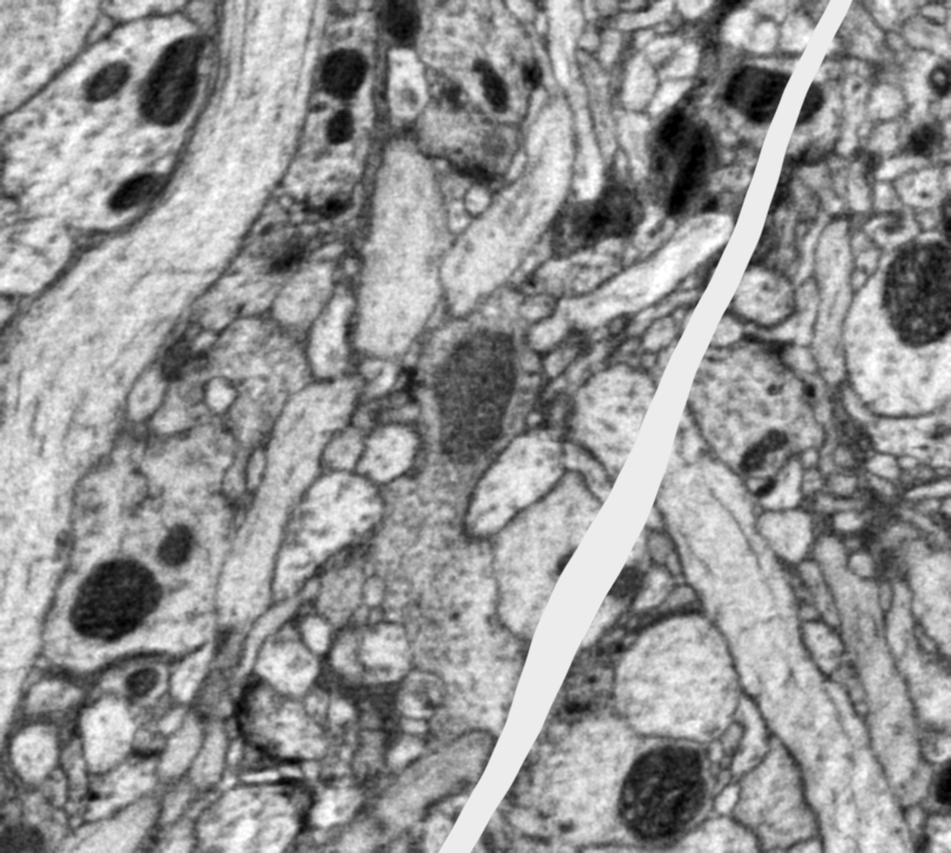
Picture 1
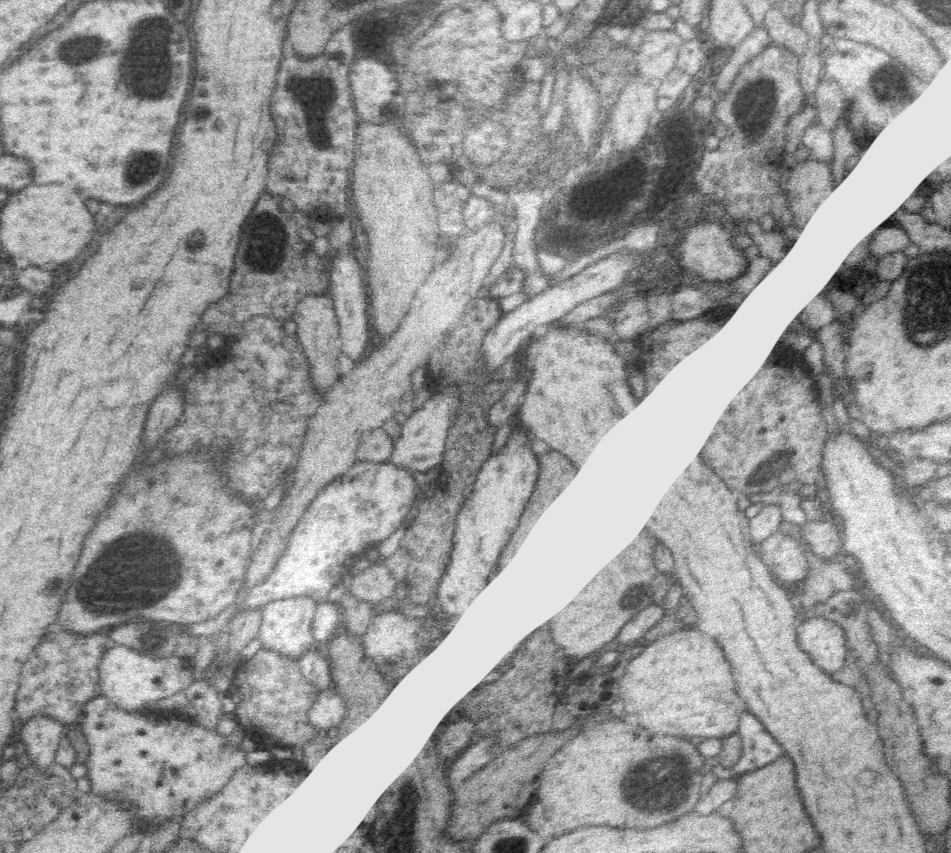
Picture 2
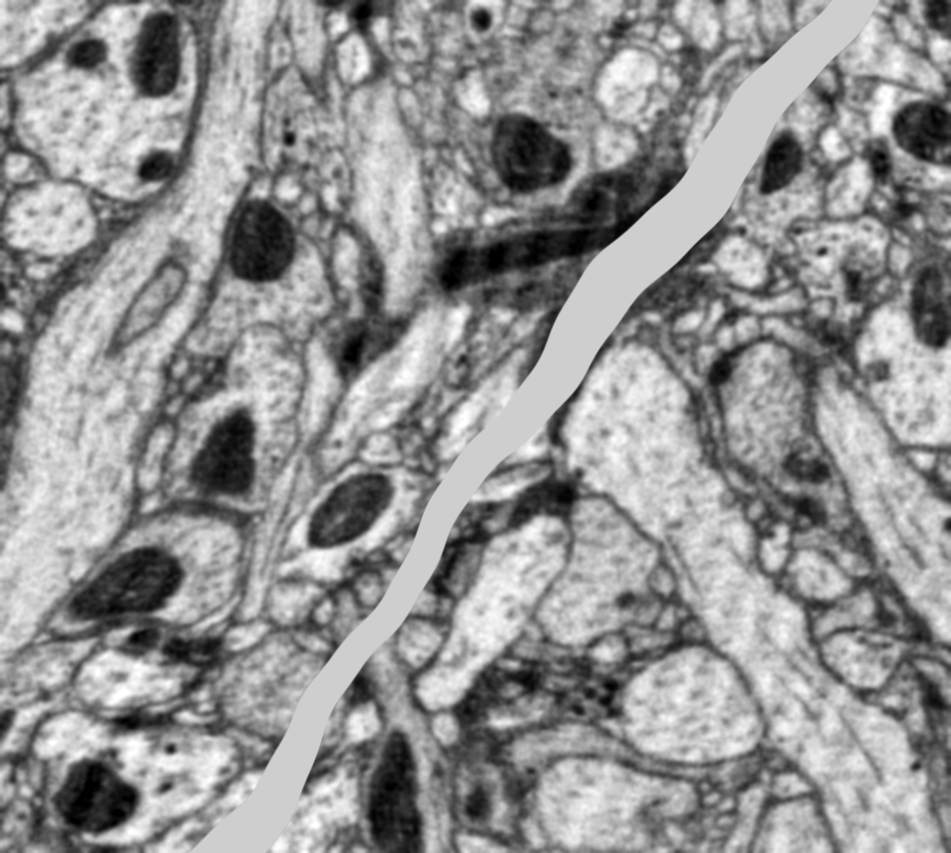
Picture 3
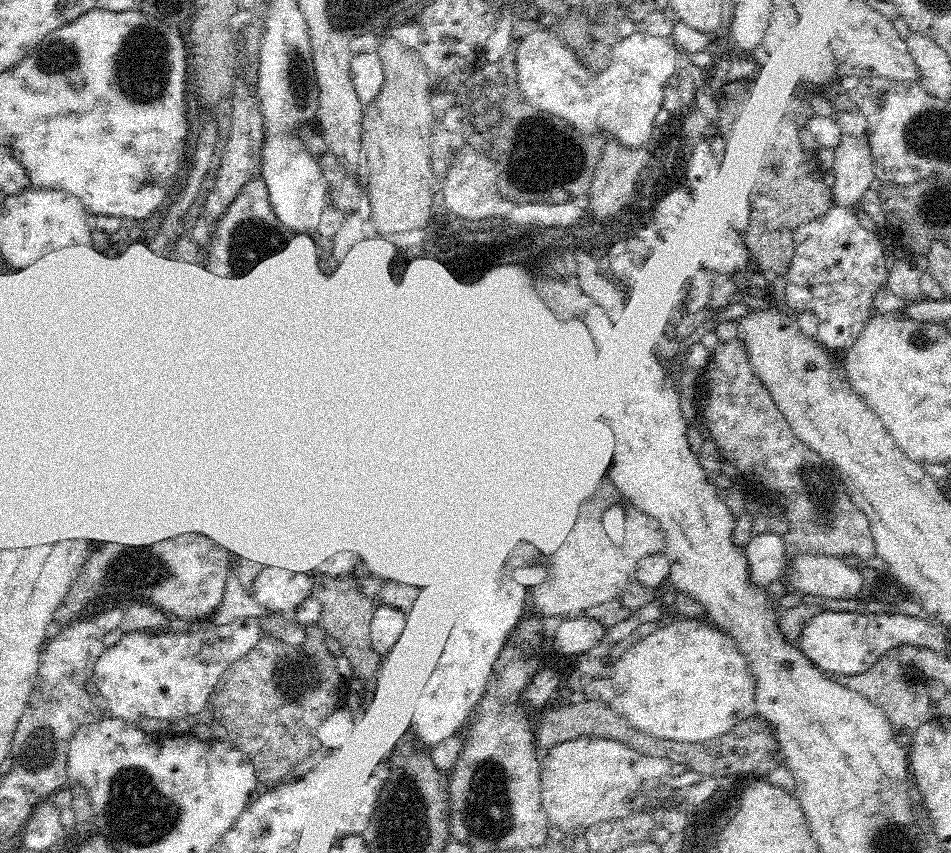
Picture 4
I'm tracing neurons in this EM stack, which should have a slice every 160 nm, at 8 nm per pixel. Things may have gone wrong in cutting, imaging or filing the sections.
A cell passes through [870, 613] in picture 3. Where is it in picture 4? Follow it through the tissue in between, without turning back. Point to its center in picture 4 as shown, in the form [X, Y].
[793, 621]

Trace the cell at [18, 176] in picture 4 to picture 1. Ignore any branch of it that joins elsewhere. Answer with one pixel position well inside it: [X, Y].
[0, 214]

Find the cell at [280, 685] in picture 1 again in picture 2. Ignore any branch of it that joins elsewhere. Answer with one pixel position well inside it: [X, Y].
[286, 625]

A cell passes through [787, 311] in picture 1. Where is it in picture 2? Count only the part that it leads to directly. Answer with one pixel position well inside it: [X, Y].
[706, 250]

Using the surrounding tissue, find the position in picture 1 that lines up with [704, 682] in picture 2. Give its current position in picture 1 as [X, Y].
[701, 678]

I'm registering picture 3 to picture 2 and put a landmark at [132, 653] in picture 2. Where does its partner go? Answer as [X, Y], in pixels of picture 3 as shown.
[119, 665]

